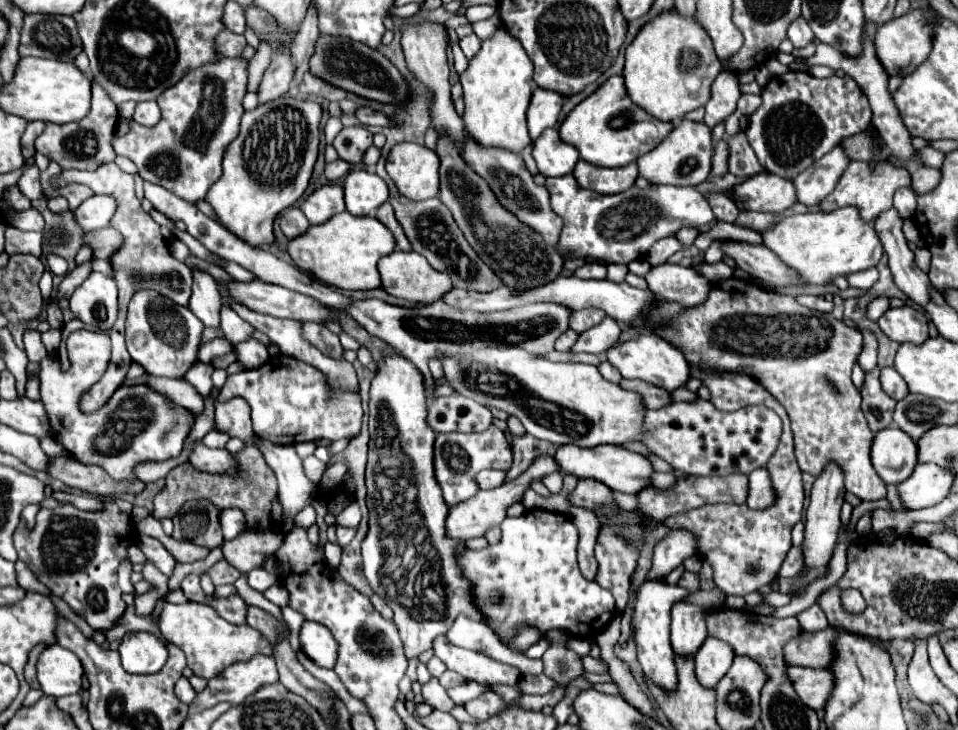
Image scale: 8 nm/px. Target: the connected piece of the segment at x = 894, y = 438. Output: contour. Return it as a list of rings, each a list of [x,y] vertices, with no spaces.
[[[898,428],[876,432],[870,458],[878,476],[886,484],[904,482],[916,466],[916,442]]]

